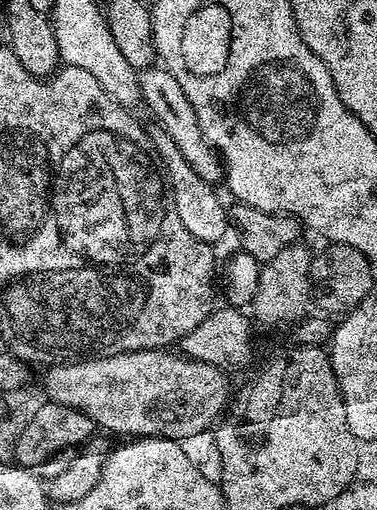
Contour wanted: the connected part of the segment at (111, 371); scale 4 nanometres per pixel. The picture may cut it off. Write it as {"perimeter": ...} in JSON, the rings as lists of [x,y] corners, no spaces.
{"perimeter":[[[168,349],[140,350],[119,356],[88,358],[86,362],[66,362],[63,366],[51,366],[45,373],[45,395],[50,402],[67,404],[83,412],[98,427],[121,436],[143,438],[175,438],[186,440],[212,427],[222,417],[231,398],[226,371],[217,366],[203,364],[194,358],[174,354]]]}

